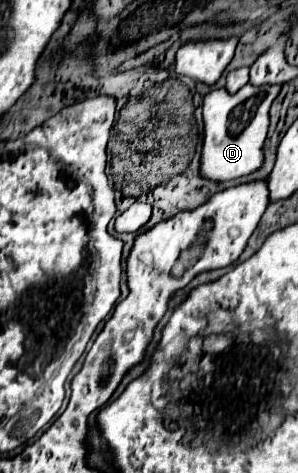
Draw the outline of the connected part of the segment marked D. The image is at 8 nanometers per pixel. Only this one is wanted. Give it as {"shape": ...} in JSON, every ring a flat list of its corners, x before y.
{"shape":[[249,83,237,93,229,93,223,89,211,89,203,101,203,121,205,121,205,139,203,139,203,173,207,179,229,181,241,175,249,175,257,171,263,163,263,141,267,137,269,127,269,107,275,95,279,93,279,85,267,87,251,87]]}

